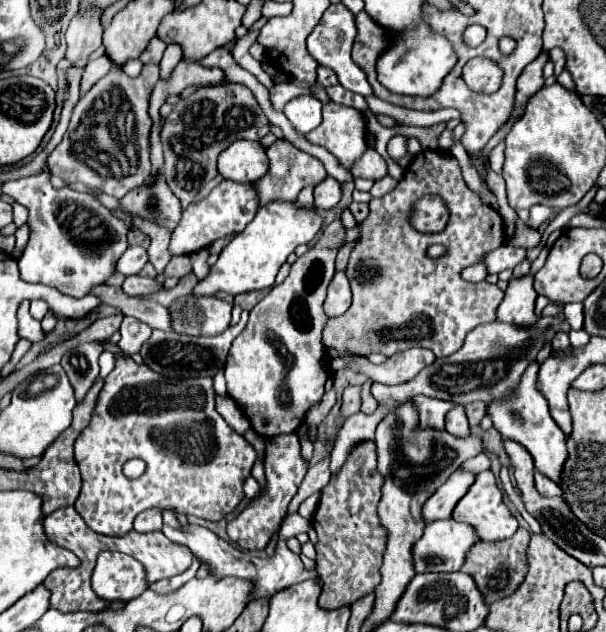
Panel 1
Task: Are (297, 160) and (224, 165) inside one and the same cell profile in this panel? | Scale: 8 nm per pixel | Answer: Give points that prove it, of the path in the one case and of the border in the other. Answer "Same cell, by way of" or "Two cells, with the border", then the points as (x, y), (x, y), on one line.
Two cells, with the border (252, 184), (265, 175), (266, 170), (269, 168), (269, 162), (265, 155), (266, 147)

